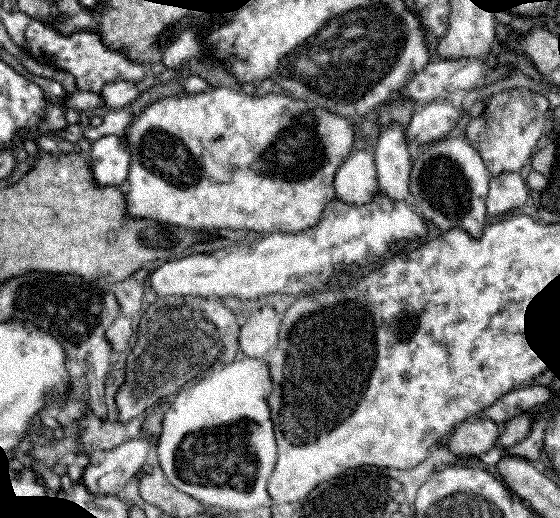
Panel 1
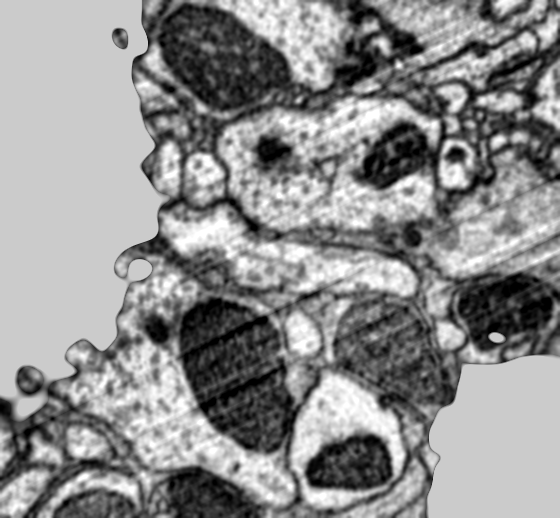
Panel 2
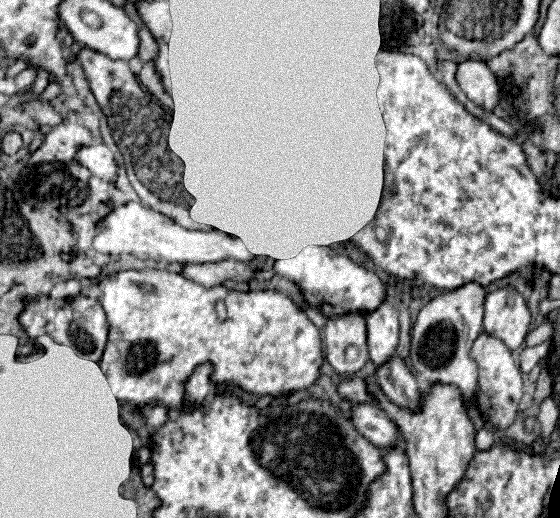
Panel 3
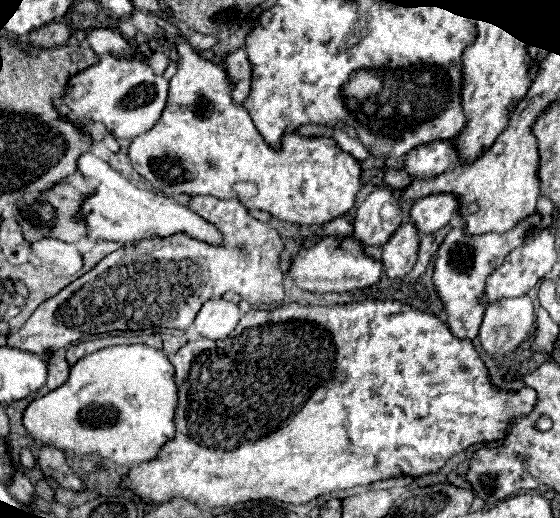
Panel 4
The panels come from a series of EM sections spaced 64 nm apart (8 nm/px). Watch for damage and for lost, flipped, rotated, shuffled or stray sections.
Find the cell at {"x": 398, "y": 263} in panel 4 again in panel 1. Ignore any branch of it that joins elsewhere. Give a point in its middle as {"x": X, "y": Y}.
{"x": 394, "y": 166}

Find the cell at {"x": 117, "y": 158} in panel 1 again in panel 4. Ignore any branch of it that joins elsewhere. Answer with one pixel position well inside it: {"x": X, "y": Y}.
{"x": 125, "y": 96}

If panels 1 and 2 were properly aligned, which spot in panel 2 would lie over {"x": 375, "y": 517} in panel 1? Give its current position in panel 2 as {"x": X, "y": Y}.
{"x": 184, "y": 517}

